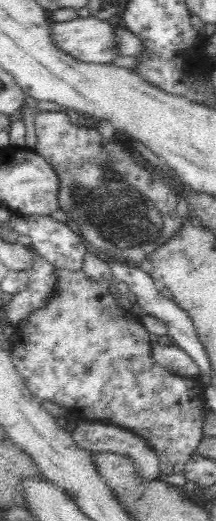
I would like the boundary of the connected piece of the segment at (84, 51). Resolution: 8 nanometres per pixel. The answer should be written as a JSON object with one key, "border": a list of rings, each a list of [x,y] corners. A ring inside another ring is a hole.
{"border":[[[94,16],[53,23],[52,41],[82,63],[111,64],[120,57],[115,28]]]}

